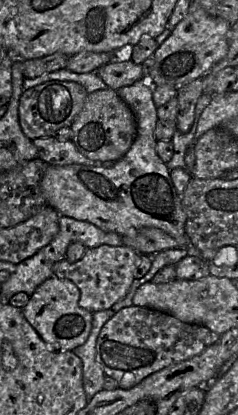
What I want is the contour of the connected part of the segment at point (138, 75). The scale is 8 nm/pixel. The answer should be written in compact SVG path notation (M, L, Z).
M114 52L114 59L98 68L97 75L111 89L118 90L122 87L134 84L144 78L142 65L135 64L130 58L130 52L122 54Z

